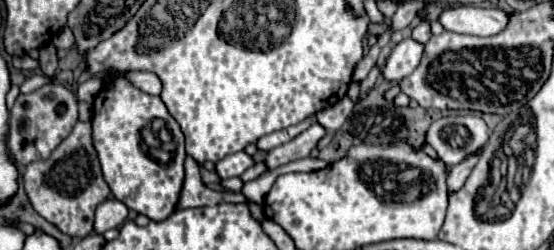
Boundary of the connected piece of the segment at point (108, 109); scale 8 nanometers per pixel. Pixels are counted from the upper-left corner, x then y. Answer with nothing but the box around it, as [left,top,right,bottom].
[91,78,185,222]

